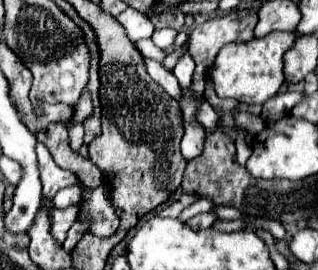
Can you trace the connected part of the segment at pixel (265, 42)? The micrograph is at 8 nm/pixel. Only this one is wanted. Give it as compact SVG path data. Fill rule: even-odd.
M273 32L265 38L253 38L243 44L227 44L219 50L209 70L209 80L219 98L233 98L245 104L263 104L279 92L285 82L283 76L283 54L295 42L293 32Z

